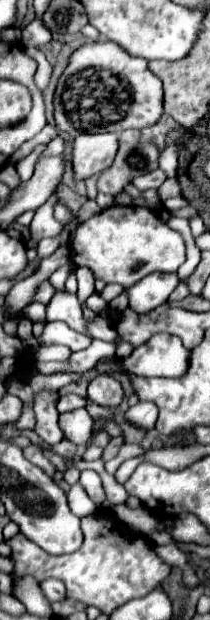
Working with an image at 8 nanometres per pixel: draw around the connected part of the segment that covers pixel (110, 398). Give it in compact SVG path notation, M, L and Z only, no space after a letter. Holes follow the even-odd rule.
M97 377L89 383L87 387L87 397L85 397L89 403L97 403L97 405L103 405L103 407L119 407L125 399L125 391L121 387L121 383L113 377ZM103 379L107 379L109 383L103 383Z

